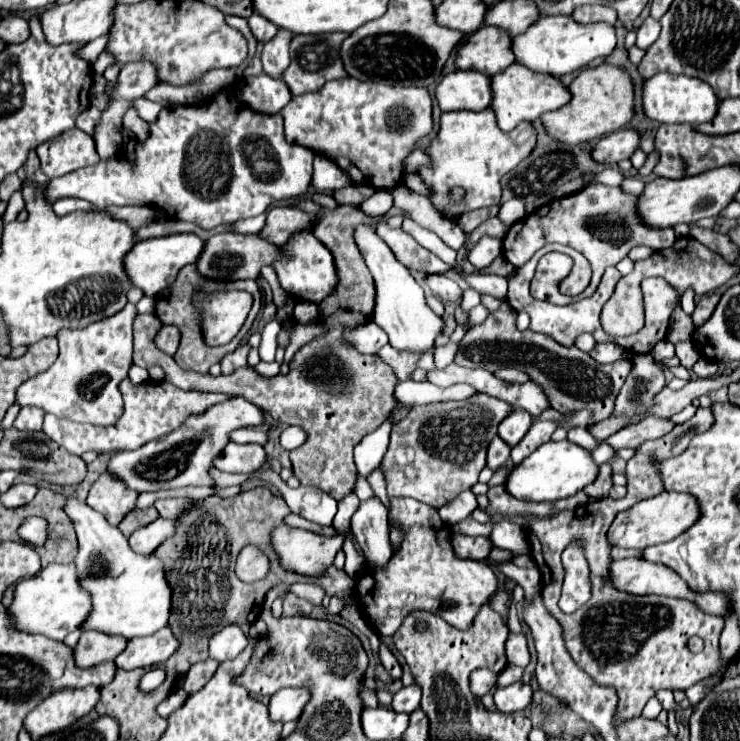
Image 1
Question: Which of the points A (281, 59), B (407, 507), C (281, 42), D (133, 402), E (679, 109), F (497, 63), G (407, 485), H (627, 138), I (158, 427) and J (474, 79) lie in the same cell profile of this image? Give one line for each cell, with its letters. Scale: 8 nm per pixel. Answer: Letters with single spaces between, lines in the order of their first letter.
A C
B
D I
E
F
G
H
J

